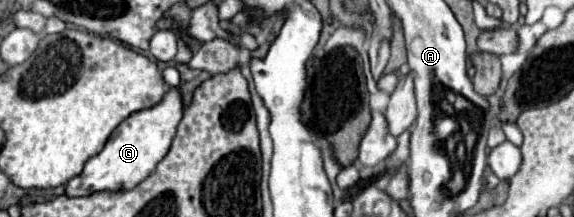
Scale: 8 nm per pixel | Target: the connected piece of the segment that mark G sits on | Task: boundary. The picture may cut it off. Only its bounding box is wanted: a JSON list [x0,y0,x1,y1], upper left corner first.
[65,88,183,196]

